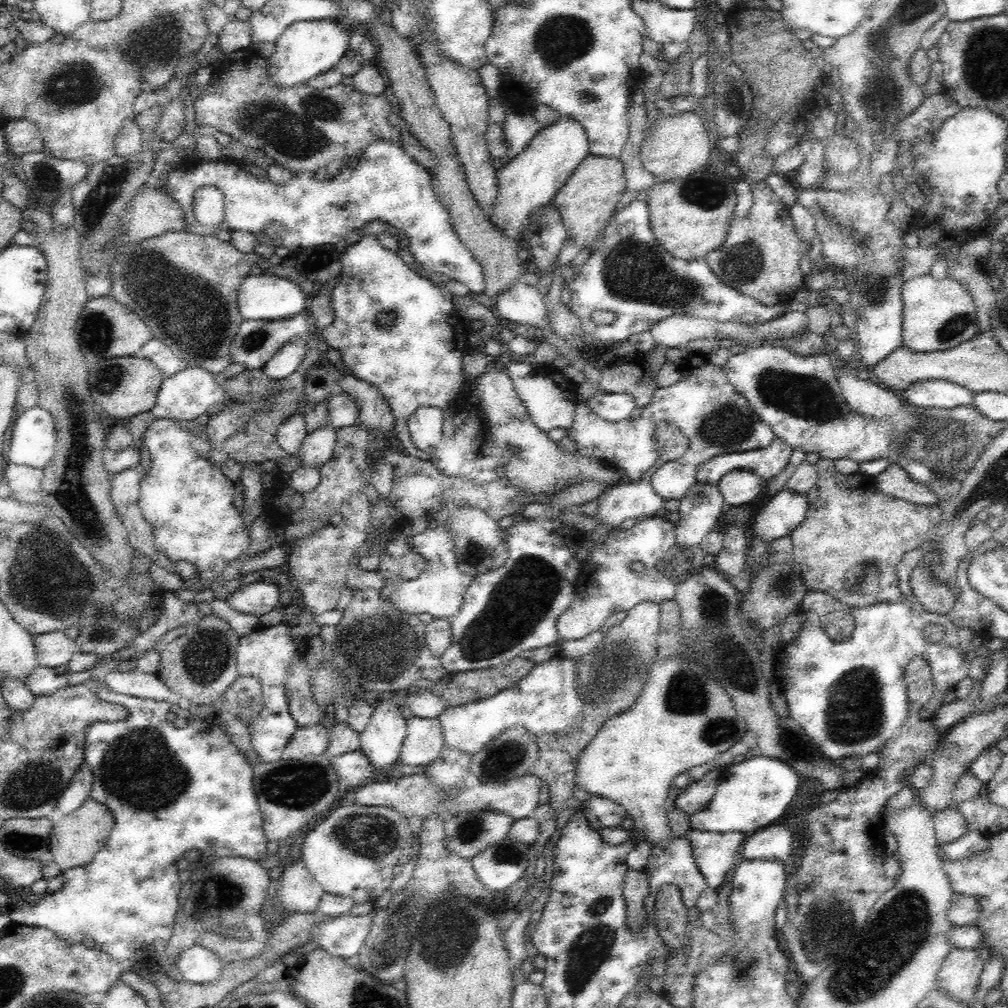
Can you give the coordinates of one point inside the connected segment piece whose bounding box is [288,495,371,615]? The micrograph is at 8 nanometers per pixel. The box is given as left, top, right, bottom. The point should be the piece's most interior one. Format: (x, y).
(320, 562)

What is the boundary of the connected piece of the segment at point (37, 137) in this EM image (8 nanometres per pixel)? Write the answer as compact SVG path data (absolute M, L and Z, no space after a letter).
M11 119L4 127L7 151L20 158L26 152L43 152L42 134L35 123L26 119Z

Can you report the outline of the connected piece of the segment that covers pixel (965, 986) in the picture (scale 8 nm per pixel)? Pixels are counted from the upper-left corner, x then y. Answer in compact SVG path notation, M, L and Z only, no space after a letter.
M952 947L937 975L937 986L964 1002L974 1002L984 961L977 948Z

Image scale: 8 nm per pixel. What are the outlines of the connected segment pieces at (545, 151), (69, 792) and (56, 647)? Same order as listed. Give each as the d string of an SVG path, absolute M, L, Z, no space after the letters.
M560 117L558 122L541 128L523 152L507 160L496 172L496 200L490 220L502 232L518 233L528 224L535 210L549 203L564 186L576 168L589 156L584 125L574 119Z
M84 761L80 764L80 768L77 768L68 787L61 793L56 808L58 812L63 815L74 812L88 798L92 786L92 771L88 763Z
M64 632L34 635L32 641L38 664L48 668L69 664L71 656L77 651L75 640L68 638Z

